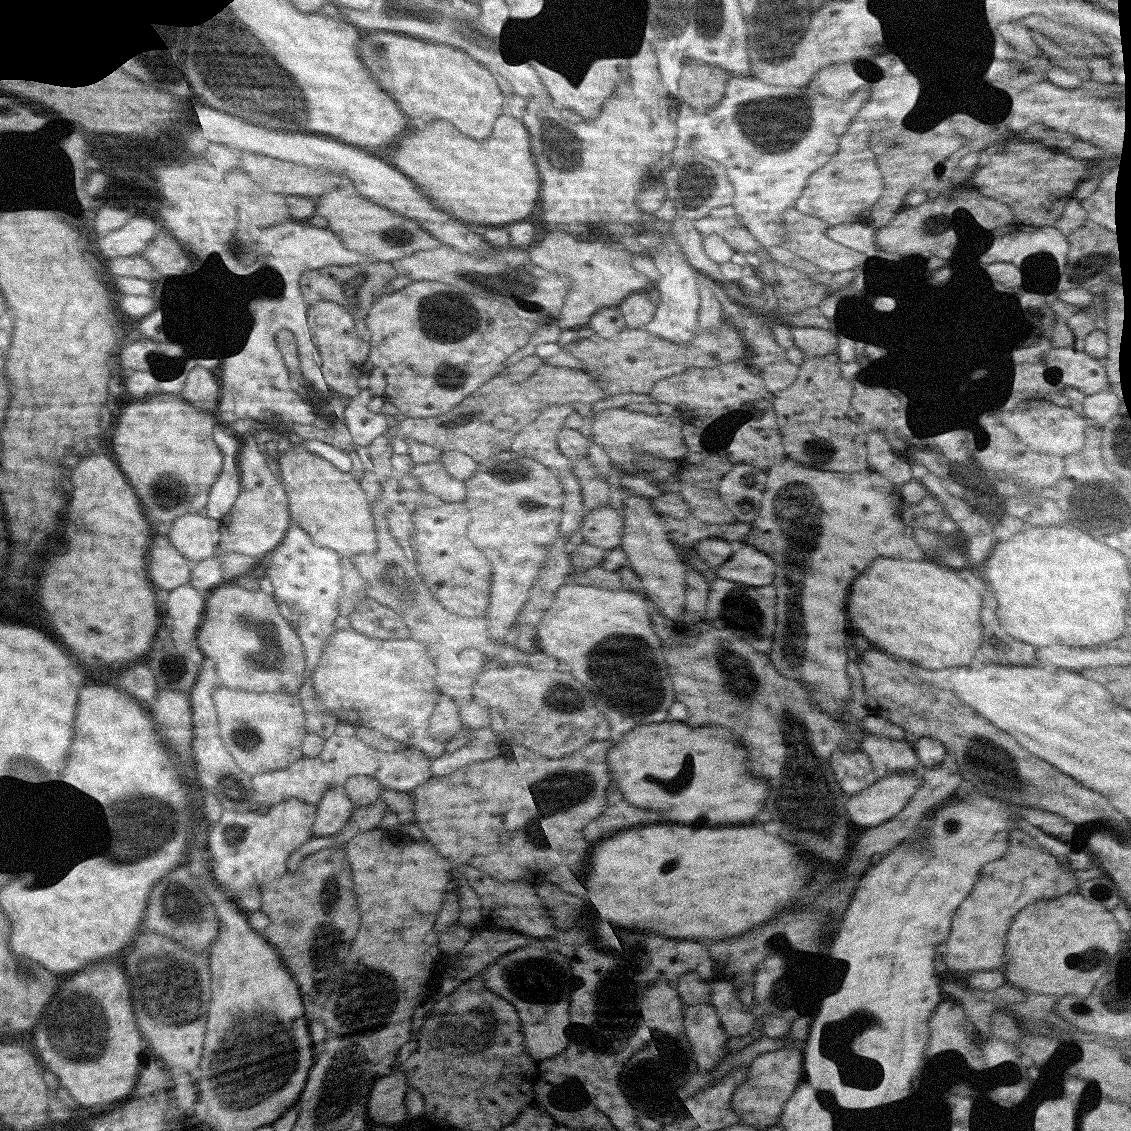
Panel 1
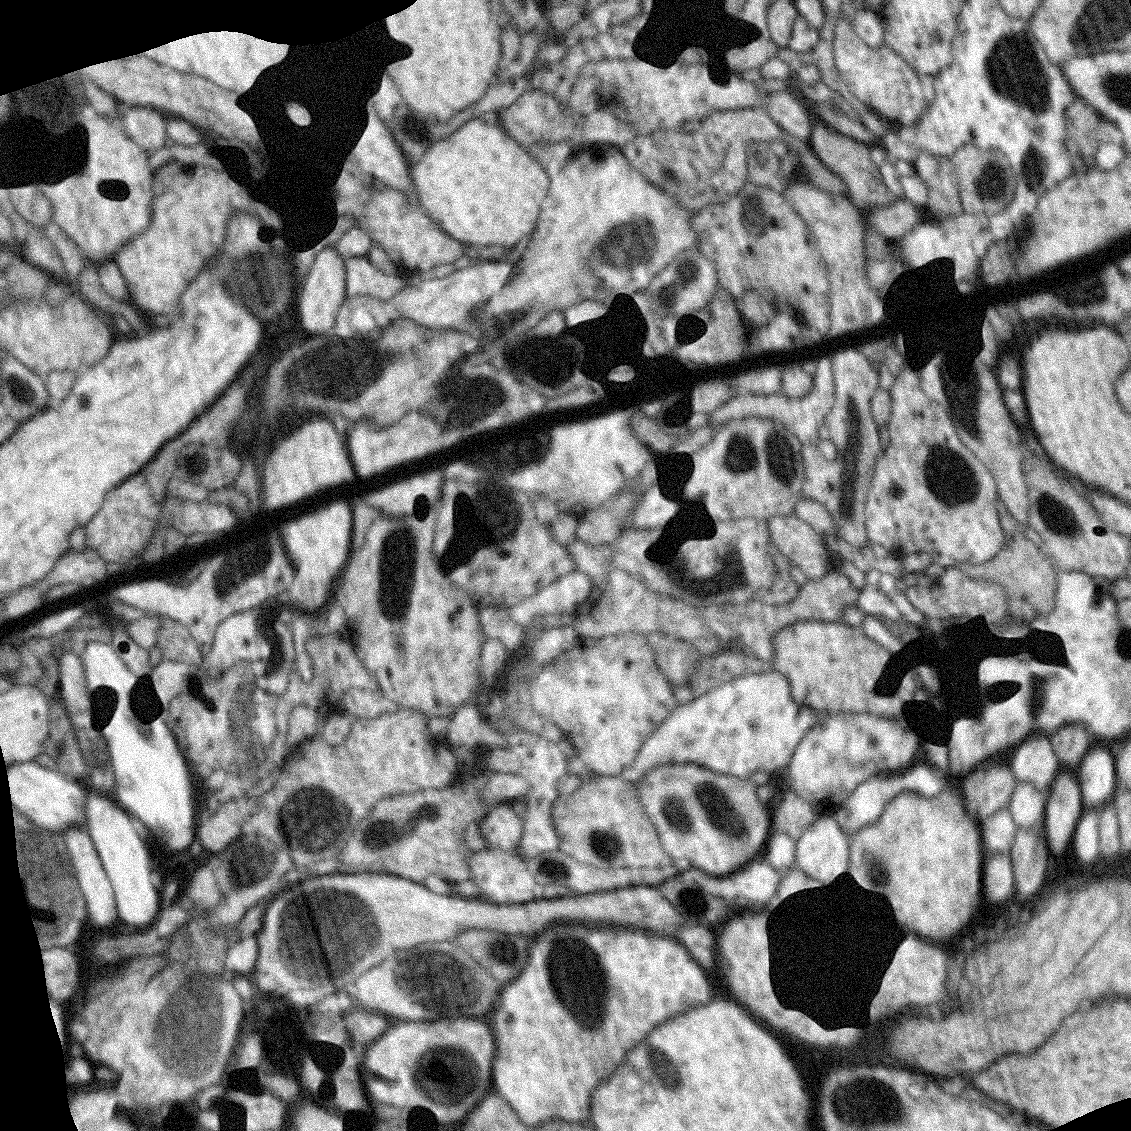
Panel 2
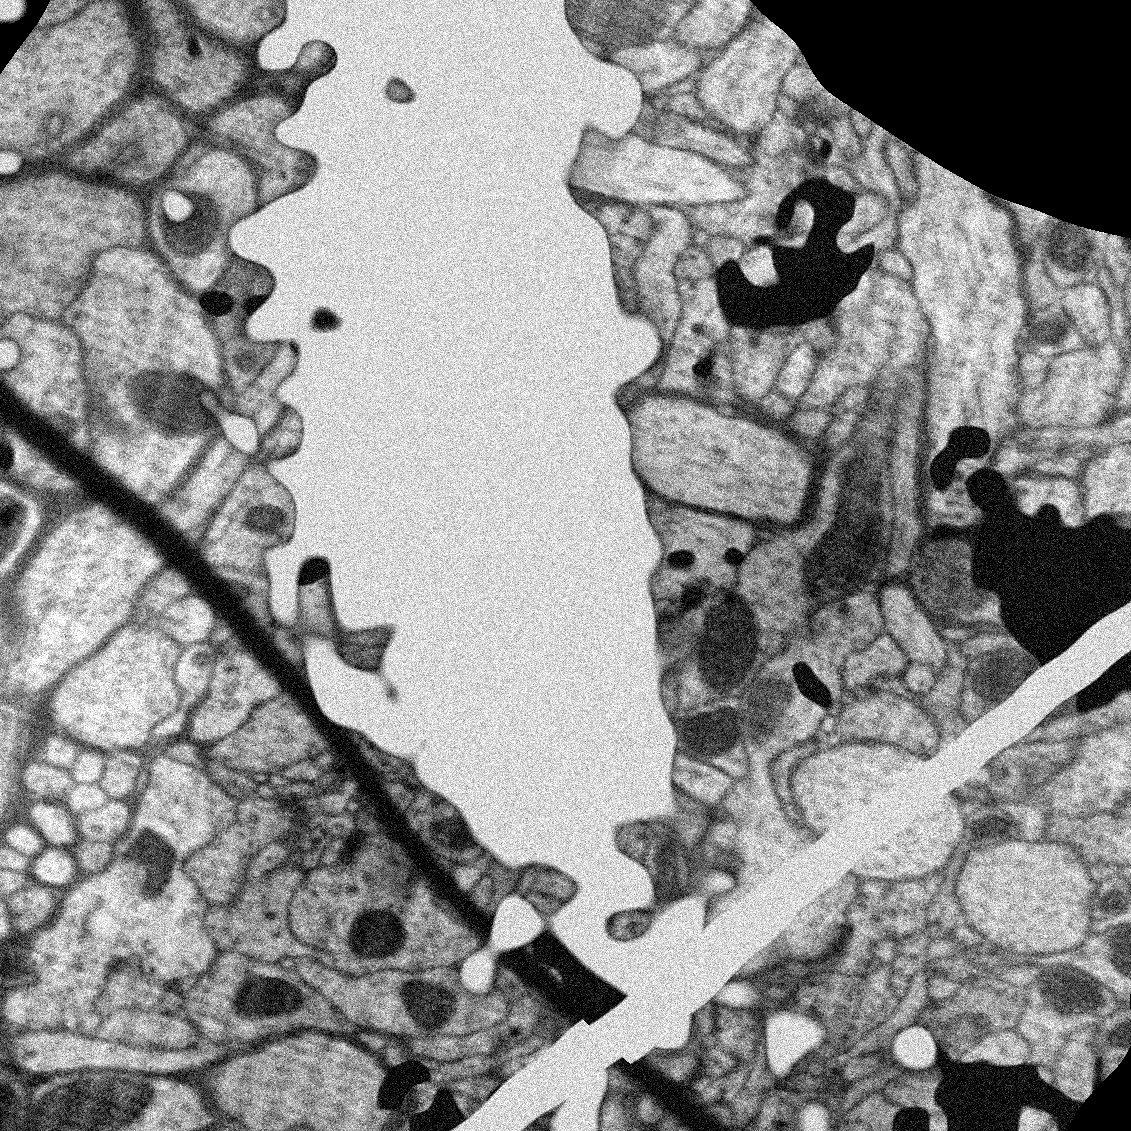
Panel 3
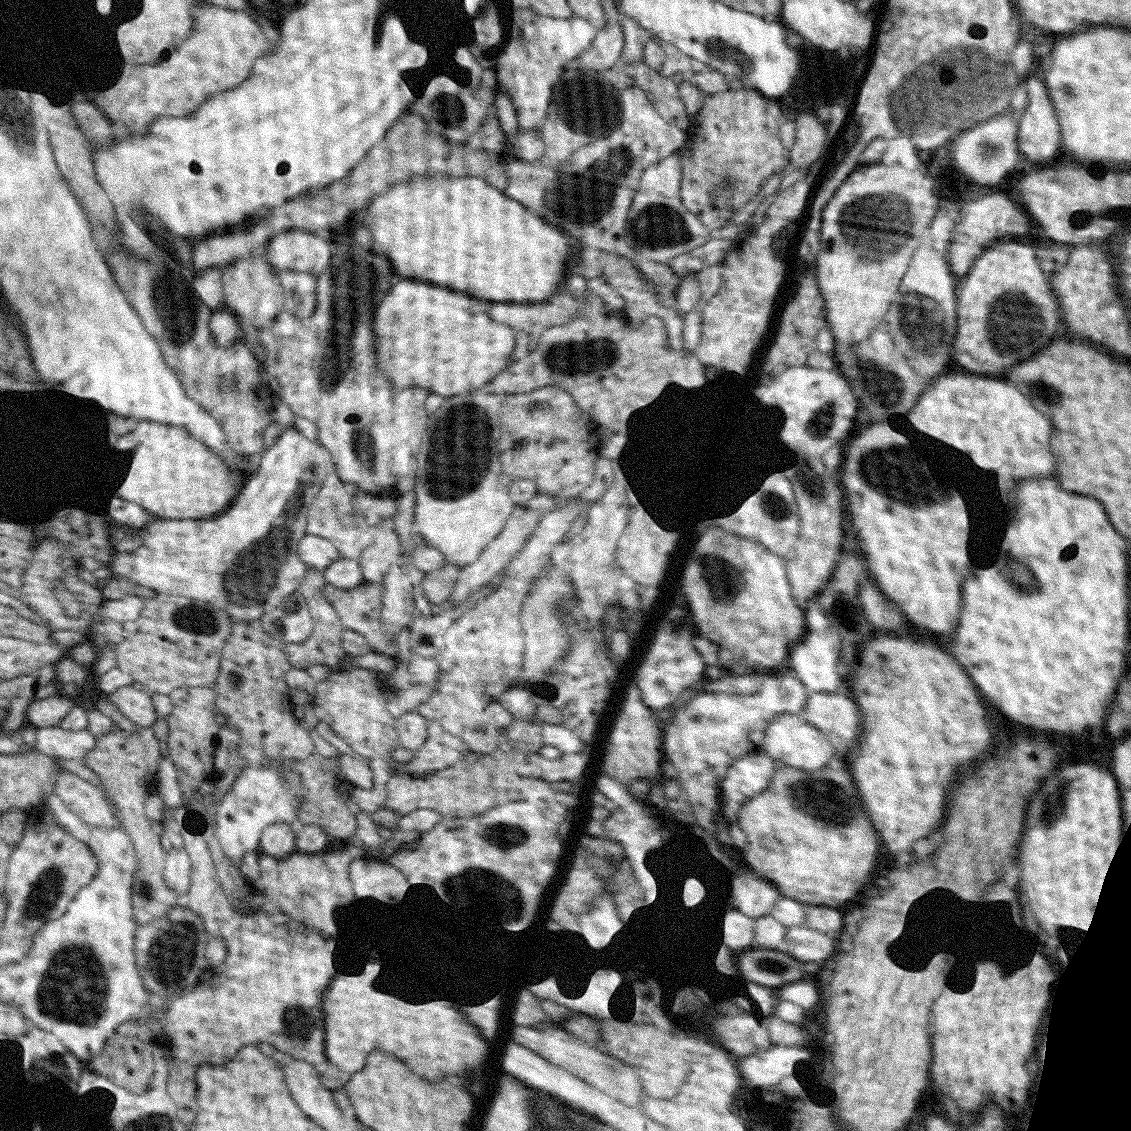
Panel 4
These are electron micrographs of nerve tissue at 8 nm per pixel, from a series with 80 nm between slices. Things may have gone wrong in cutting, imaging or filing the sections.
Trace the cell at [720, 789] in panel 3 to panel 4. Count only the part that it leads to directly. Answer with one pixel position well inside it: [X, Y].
[315, 551]

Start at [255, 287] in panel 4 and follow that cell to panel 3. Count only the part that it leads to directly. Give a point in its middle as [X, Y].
[884, 657]

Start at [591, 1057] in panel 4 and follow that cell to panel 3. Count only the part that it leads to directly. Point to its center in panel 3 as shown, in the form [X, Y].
[149, 1028]

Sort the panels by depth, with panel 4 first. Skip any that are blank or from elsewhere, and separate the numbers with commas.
4, 1, 2, 3

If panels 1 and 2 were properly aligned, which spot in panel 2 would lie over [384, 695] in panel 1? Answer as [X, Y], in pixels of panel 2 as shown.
[589, 696]

